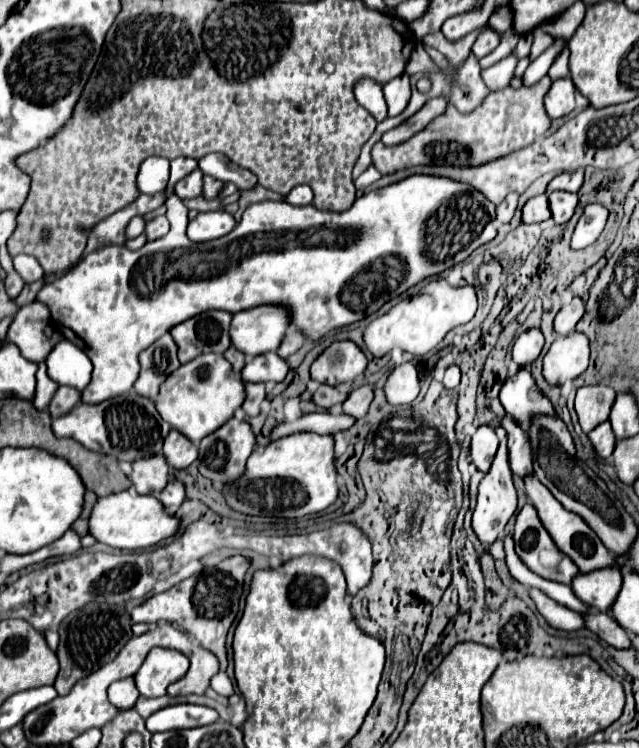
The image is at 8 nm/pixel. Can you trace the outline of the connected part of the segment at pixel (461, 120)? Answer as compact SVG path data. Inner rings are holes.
M543 76L529 88L521 86L517 90L503 88L491 92L489 100L485 100L471 114L461 114L453 104L449 104L441 116L431 120L431 124L427 124L427 128L417 132L411 140L397 146L385 146L383 142L377 142L371 150L372 164L381 174L393 174L417 164L477 166L499 156L507 156L507 152L525 148L549 130L551 120L543 108L543 98L549 86L551 78Z

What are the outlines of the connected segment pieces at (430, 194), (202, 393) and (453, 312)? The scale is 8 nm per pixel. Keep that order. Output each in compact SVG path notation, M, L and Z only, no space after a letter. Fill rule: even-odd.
M415 174L385 188L371 190L343 212L319 210L313 204L289 206L285 200L257 202L243 212L241 222L227 236L203 244L191 242L185 234L189 210L181 198L171 196L165 206L171 228L163 238L151 240L139 250L127 250L125 246L95 250L65 276L43 286L37 294L37 298L49 306L53 322L73 330L77 338L85 342L87 356L93 358L93 378L83 390L83 402L87 404L99 404L129 392L139 376L139 352L175 324L205 310L221 308L235 314L259 304L283 304L291 310L291 322L311 340L319 340L333 328L375 314L391 298L463 262L473 250L497 236L495 204L469 184L425 174ZM159 254L169 254L165 264L159 262ZM169 268L173 268L175 274L171 280Z
M203 354L195 360L177 368L161 386L161 392L155 400L159 414L173 428L179 428L195 444L201 442L211 432L219 430L227 420L233 418L235 410L241 408L245 400L245 382L237 376L227 364L223 354Z
M437 278L425 284L417 296L409 300L401 300L387 314L375 318L367 326L363 338L371 354L377 358L385 356L393 348L401 348L411 354L427 354L445 338L445 334L451 328L469 322L475 316L475 310L477 310L475 286L457 288L457 286L451 286L443 278Z

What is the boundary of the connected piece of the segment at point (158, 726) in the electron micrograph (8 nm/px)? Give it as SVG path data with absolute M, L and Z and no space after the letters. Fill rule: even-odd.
M175 704L167 706L159 712L153 712L147 718L149 732L167 732L167 730L183 730L183 728L197 728L207 726L219 720L217 710L199 704Z

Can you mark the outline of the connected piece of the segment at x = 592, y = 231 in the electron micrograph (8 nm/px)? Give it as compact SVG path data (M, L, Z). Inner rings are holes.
M597 202L587 204L583 216L579 218L579 222L575 226L571 248L581 250L581 248L587 248L589 244L593 244L599 238L605 222L607 222L607 208Z

